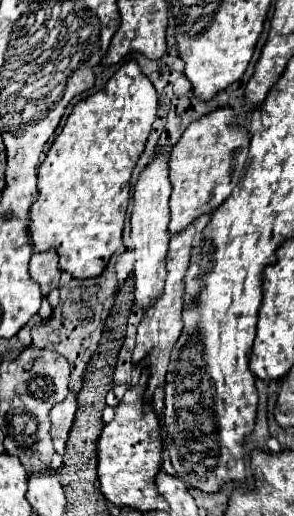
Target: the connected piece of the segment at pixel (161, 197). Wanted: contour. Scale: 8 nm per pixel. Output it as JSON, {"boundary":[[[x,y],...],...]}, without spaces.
{"boundary":[[[172,145],[168,147],[158,147],[148,165],[142,169],[136,185],[134,185],[134,207],[130,215],[130,225],[132,225],[132,241],[134,241],[134,251],[136,251],[136,267],[134,267],[134,283],[136,291],[134,297],[146,309],[152,299],[156,299],[162,293],[164,287],[164,277],[166,277],[166,253],[168,253],[168,199],[172,193],[172,183],[170,183],[170,167],[168,159]]]}

